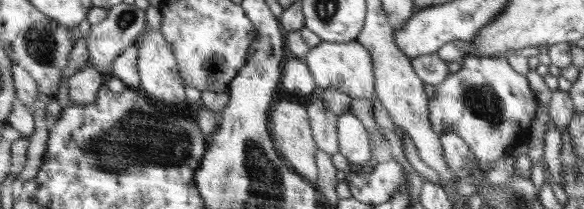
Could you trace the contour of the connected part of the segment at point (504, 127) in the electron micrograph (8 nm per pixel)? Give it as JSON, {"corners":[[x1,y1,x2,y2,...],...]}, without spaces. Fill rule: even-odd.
{"corners":[[469,54,459,62,462,68,456,73,449,72,444,82,434,87,433,97,428,99,430,127,436,137,444,137,444,133,458,135,478,159,478,166,488,173,511,152,518,135,531,128,538,101,526,76,516,72,505,56]]}

